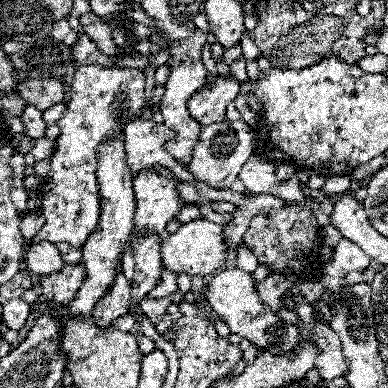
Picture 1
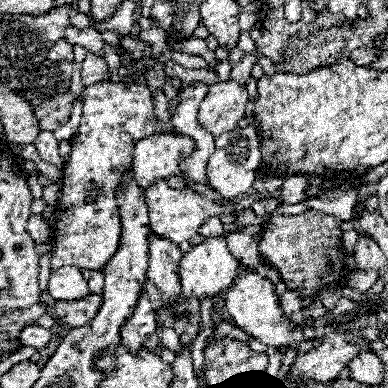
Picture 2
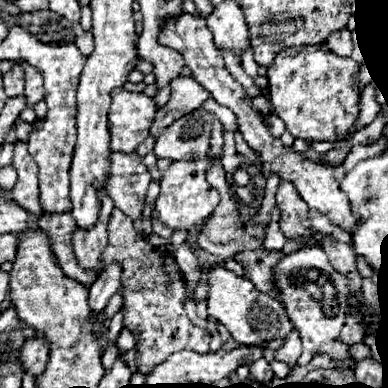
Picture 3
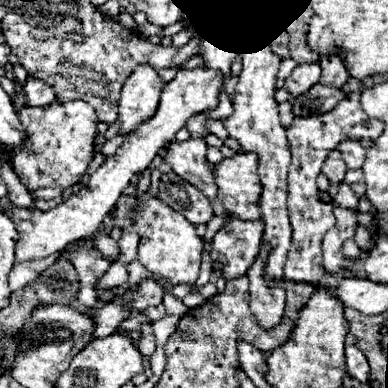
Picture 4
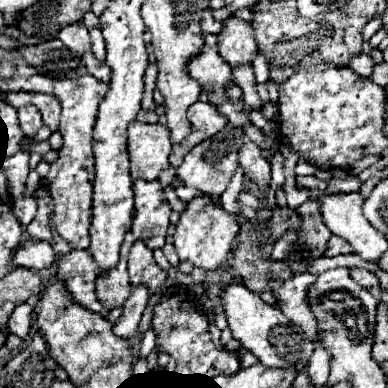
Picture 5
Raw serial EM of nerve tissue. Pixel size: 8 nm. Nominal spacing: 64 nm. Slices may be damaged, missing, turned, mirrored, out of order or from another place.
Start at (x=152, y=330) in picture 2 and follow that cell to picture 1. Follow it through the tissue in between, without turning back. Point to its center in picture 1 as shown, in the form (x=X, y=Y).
(x=117, y=303)

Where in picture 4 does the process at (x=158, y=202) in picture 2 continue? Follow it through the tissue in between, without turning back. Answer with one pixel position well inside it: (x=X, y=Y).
(x=238, y=241)

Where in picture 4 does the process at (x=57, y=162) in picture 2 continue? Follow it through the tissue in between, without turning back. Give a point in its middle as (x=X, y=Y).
(x=353, y=154)

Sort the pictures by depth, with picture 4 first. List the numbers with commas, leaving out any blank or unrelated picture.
4, 3, 5, 1, 2

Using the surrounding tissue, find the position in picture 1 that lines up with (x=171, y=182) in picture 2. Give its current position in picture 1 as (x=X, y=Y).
(x=157, y=166)

